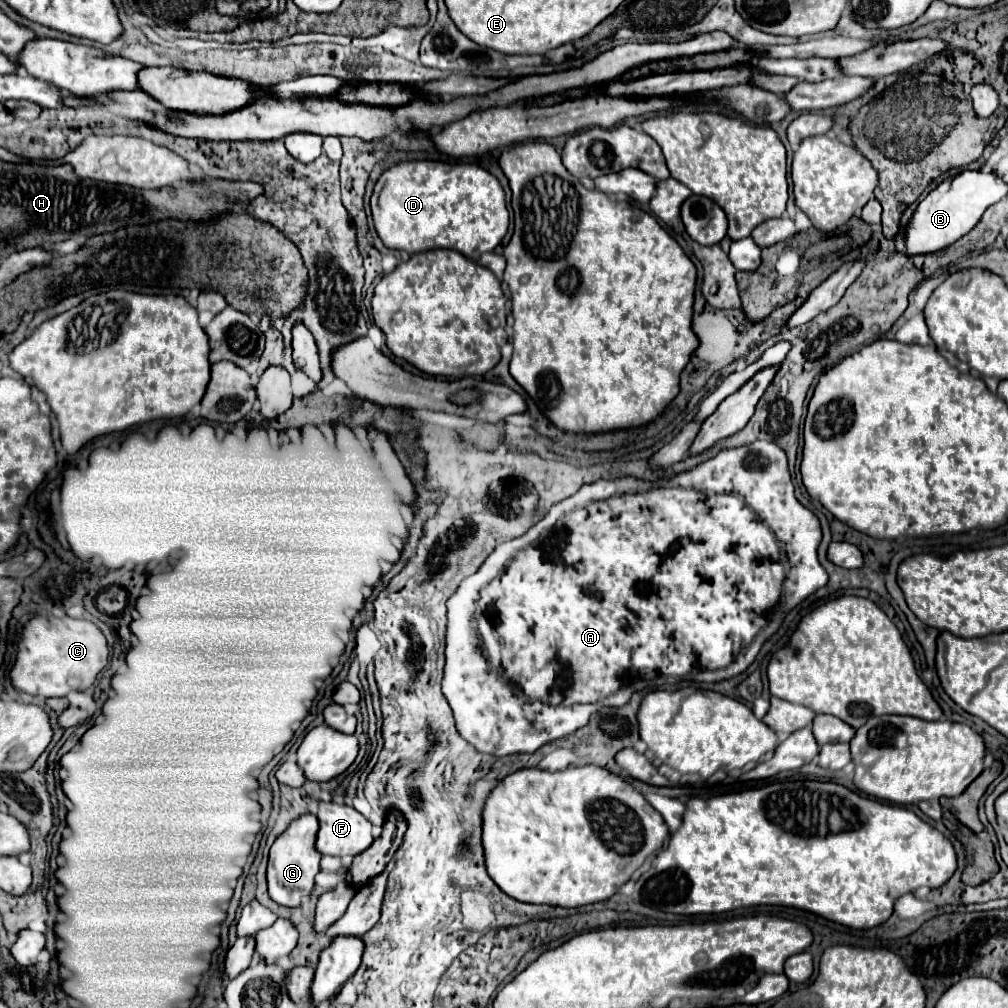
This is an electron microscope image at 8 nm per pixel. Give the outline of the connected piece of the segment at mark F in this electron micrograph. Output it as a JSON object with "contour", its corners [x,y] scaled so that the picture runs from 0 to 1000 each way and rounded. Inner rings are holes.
{"contour":[[[317,796],[313,843],[321,849],[355,849],[371,829],[369,817],[351,802],[333,796]]]}

